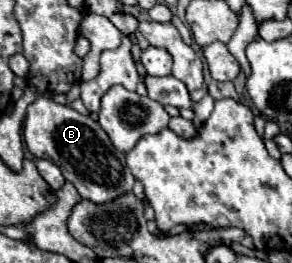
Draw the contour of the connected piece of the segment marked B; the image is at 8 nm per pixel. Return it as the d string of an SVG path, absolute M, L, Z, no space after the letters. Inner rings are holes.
M39 96L33 104L29 104L23 124L23 138L29 152L35 158L41 158L43 154L55 162L65 180L73 182L79 196L85 200L101 204L133 188L135 178L127 166L125 154L115 150L107 132L93 118L83 116L69 106L57 104L49 96Z

